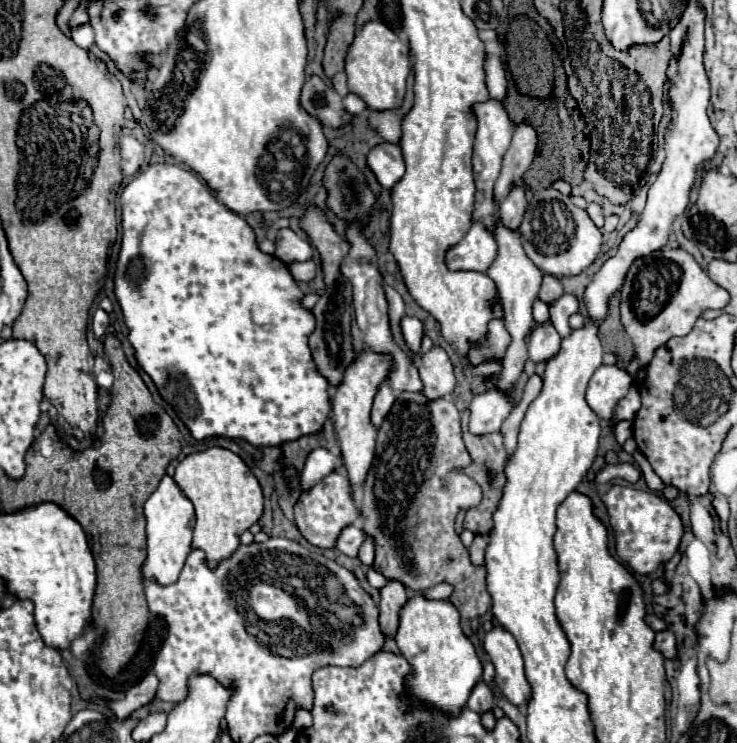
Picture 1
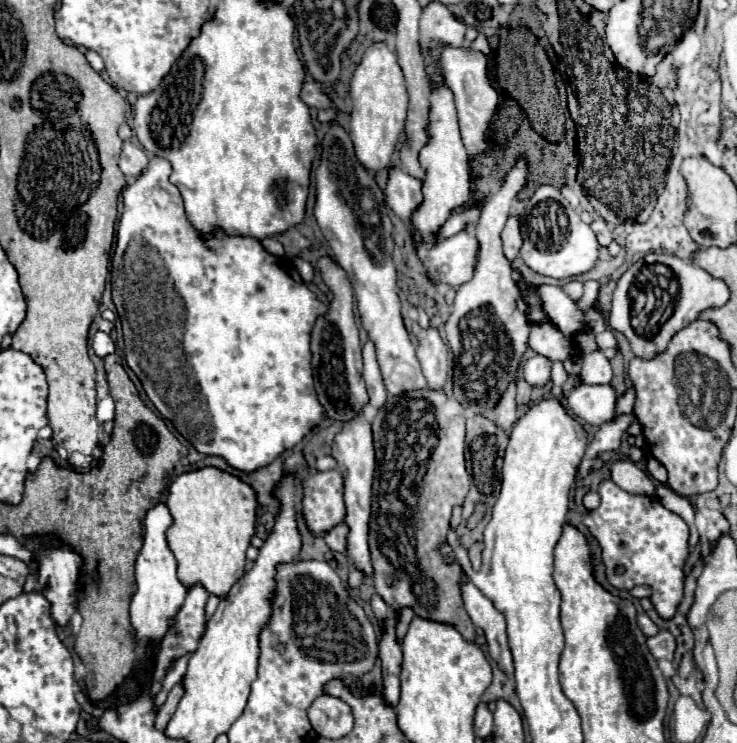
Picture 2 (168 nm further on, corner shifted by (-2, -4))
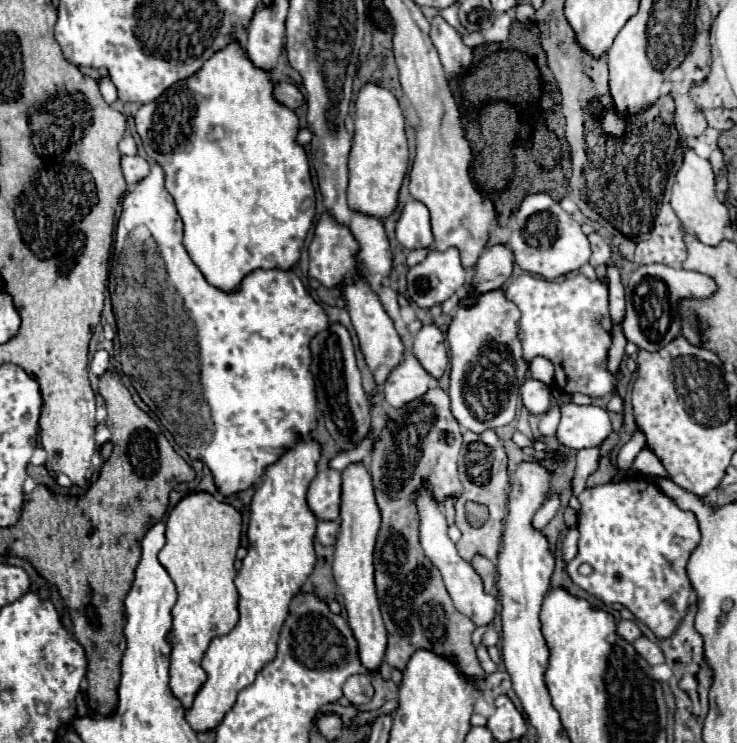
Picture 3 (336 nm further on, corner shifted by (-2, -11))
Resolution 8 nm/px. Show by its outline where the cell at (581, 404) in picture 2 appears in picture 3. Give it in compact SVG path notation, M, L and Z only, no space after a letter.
M568 403L562 407L558 439L576 451L602 443L612 433L608 411L598 405Z

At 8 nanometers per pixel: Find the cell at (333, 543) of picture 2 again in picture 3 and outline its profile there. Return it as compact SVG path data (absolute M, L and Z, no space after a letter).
M318 521L316 541L322 543L322 545L334 545L336 543L338 529L340 529L340 523L338 521Z

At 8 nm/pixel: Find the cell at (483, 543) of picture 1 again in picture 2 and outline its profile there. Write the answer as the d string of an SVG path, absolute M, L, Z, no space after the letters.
M478 542L474 544L470 550L468 550L468 556L470 556L470 562L472 562L472 568L478 572L480 570L480 564L482 564L482 550L484 550L484 544Z

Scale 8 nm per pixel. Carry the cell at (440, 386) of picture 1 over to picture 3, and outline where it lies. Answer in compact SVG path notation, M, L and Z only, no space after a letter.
M426 325L416 333L412 353L430 377L440 379L444 375L448 367L448 357L444 347L444 335L436 325Z

